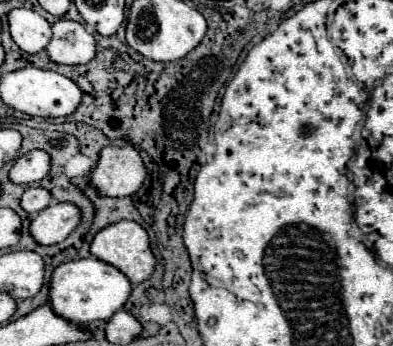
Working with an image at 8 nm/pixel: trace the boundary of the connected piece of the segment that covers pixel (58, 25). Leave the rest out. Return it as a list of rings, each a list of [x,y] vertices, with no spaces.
[[[59,20],[53,24],[53,38],[47,46],[47,54],[57,64],[85,64],[95,56],[95,38],[83,24],[71,20]]]

